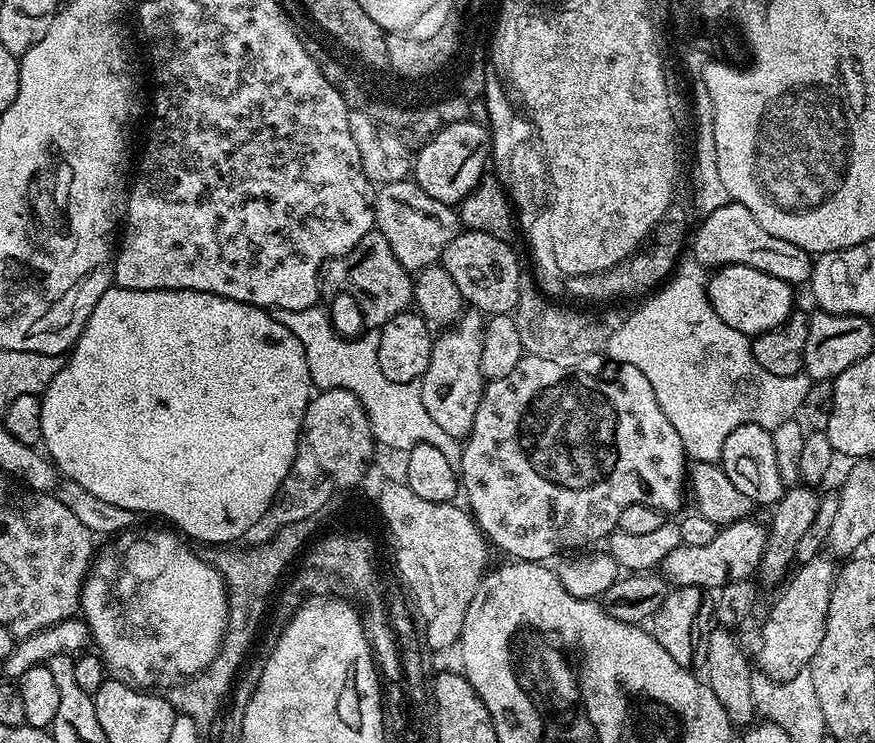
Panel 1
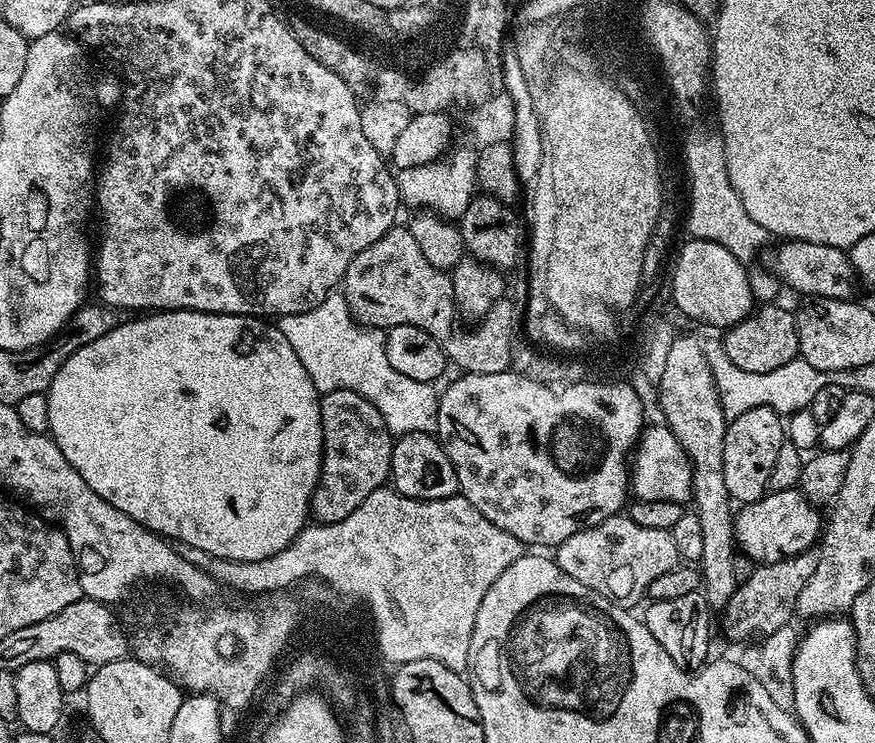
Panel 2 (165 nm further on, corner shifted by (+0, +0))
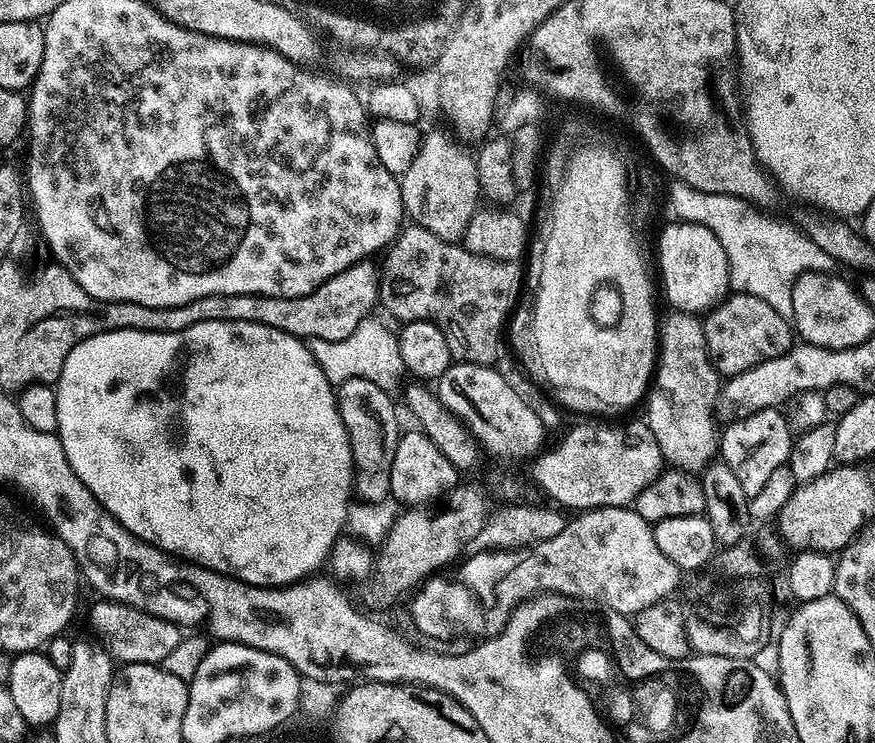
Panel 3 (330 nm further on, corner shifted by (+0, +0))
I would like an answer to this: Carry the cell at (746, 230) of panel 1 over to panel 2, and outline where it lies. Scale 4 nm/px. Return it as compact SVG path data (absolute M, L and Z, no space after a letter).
M784 240L781 245L772 256L770 271L785 289L793 288L794 291L801 292L801 297L804 298L821 296L835 300L850 300L857 295L855 292L858 277L845 249L801 240Z

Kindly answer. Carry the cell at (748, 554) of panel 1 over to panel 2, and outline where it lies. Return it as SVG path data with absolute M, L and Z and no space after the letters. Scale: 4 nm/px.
M799 487L768 492L761 500L745 504L735 513L734 535L737 549L757 565L773 564L815 549L822 536L821 509L800 493Z

